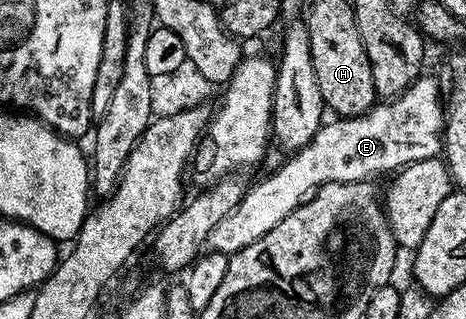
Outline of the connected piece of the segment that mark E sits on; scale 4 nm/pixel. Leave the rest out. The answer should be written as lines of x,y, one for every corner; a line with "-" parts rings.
420,77
411,86
405,88
397,98
376,102
375,106
364,115
358,115
352,119
335,117
332,120
332,123
331,120
324,122
319,132
313,137
313,141
309,141
309,145
305,145
300,151
287,157
287,160
272,175
265,176
260,183
255,183
252,187
250,184
244,190
237,209
233,209
229,217
217,221
213,233
209,233
206,246
212,252
230,257
241,249
245,249
245,245
253,245
253,241
265,237
265,233
269,233
273,225
285,221
285,217
289,217
293,209
301,206
308,196
327,183
366,183
374,180
376,178
374,175
383,175
386,171
395,173
406,167
408,163
436,158
441,151
445,107
441,102
441,91
439,95
438,81

